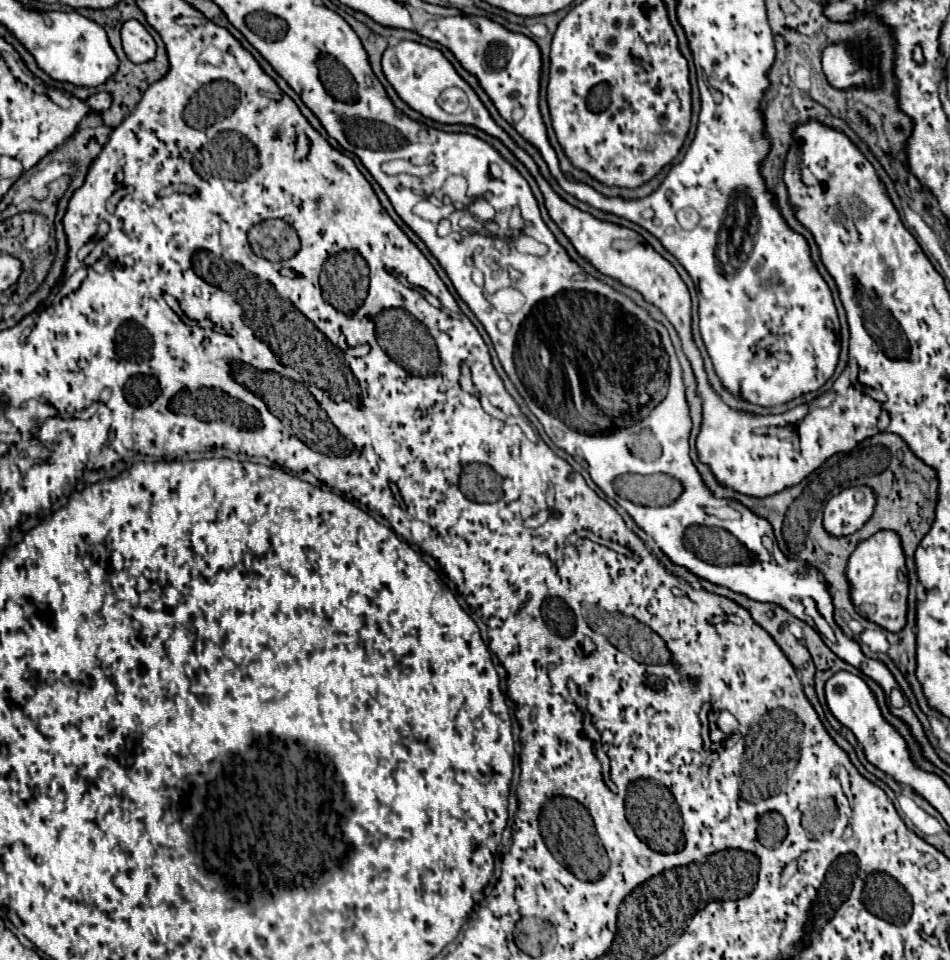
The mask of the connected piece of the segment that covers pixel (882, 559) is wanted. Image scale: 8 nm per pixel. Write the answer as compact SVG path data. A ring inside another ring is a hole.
M878 531L870 539L862 541L848 559L846 579L850 583L850 599L864 619L890 633L898 633L906 625L908 577L900 537L894 531Z

